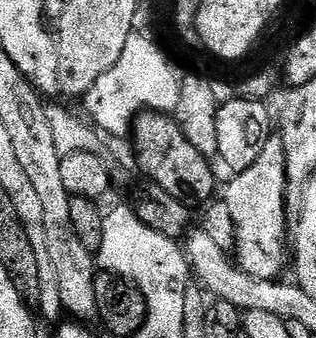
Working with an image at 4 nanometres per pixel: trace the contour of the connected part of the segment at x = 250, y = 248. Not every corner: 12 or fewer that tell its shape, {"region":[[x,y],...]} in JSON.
{"region":[[268,137],[225,201],[233,257],[276,280],[289,238],[287,157]]}

